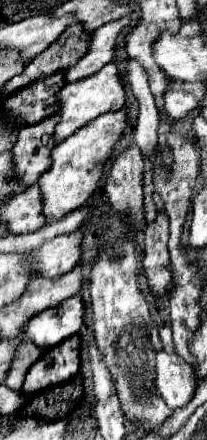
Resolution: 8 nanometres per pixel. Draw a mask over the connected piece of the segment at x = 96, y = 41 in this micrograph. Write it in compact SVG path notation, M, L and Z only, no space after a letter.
M123 17L119 21L111 21L105 23L103 27L99 27L97 31L91 33L89 37L89 49L83 55L83 59L79 59L73 67L63 71L63 83L73 83L79 79L85 79L89 75L93 75L95 71L99 71L103 65L111 63L115 53L115 45L117 45L117 37L129 27L129 17Z

